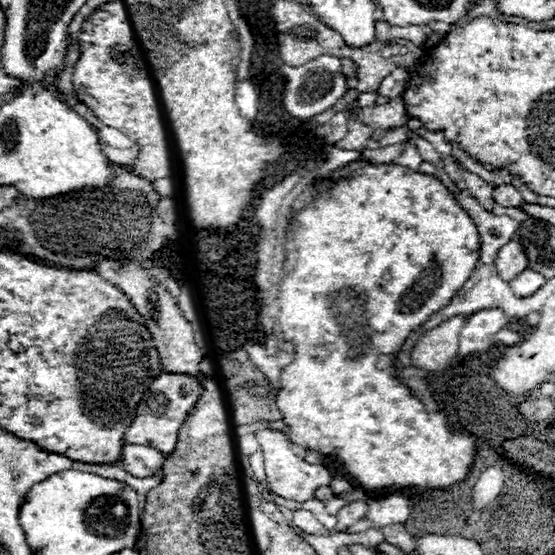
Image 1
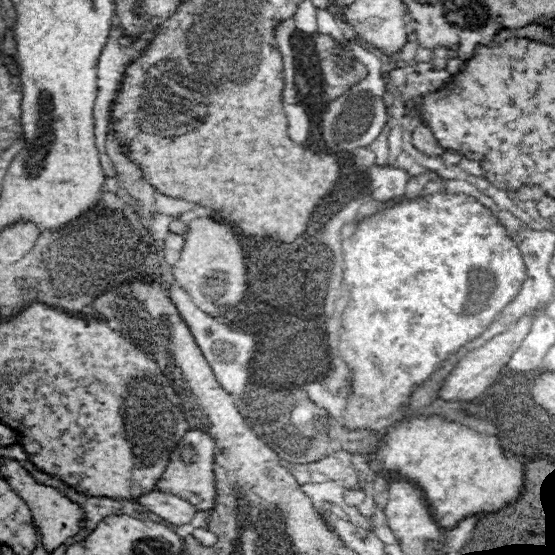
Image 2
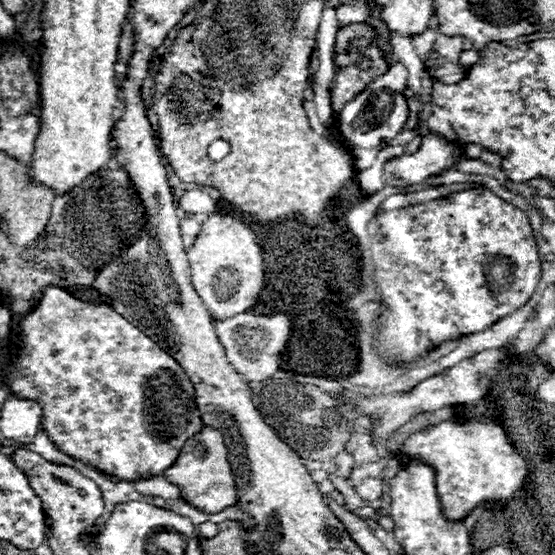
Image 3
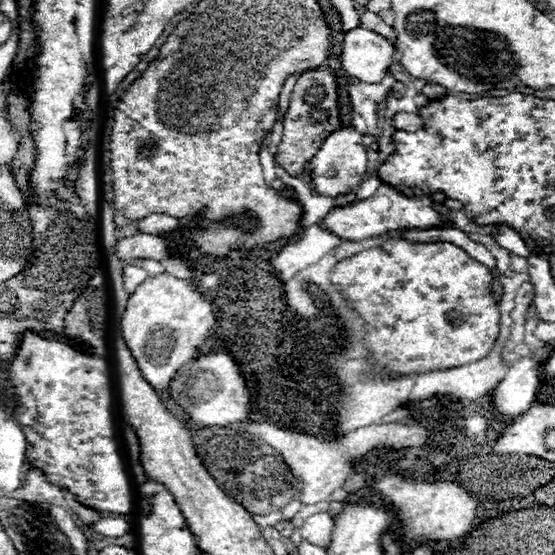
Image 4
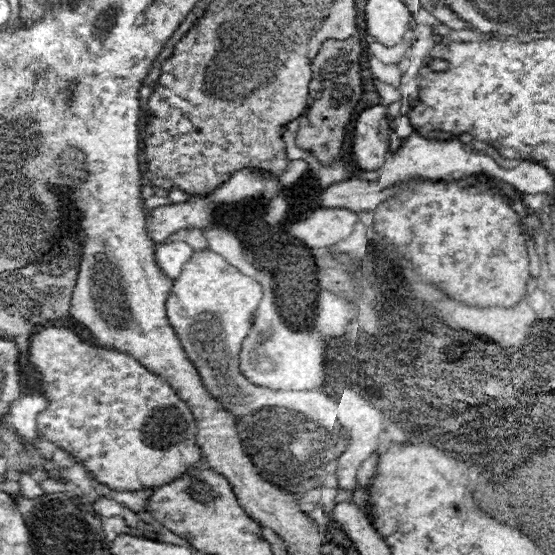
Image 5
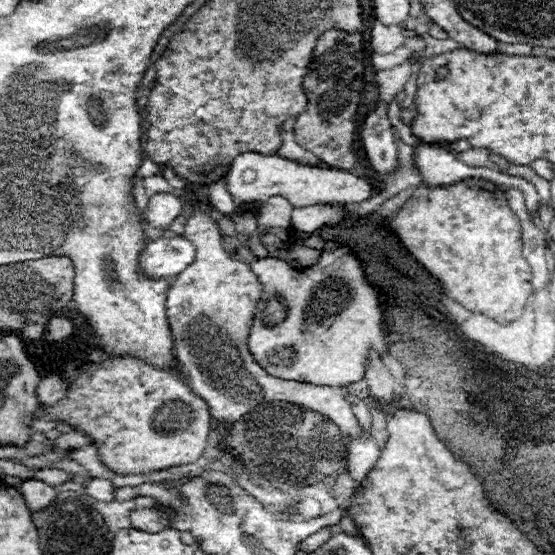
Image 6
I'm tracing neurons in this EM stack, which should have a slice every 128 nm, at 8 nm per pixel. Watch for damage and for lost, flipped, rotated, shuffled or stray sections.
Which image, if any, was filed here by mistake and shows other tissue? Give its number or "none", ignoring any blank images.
none

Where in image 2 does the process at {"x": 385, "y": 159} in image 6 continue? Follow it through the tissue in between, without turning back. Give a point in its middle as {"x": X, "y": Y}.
{"x": 355, "y": 120}

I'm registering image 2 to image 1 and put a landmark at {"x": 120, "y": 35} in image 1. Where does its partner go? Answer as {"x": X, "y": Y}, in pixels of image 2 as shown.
{"x": 132, "y": 80}

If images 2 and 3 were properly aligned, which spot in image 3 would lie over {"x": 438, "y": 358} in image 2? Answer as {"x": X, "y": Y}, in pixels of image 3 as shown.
{"x": 449, "y": 352}

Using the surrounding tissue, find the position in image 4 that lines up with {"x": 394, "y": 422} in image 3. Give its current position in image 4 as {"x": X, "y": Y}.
{"x": 339, "y": 471}

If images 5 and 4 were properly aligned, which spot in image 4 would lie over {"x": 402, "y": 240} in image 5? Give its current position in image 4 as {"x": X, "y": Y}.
{"x": 370, "y": 293}

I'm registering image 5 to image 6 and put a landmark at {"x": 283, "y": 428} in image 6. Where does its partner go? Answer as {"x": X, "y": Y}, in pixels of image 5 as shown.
{"x": 281, "y": 438}

